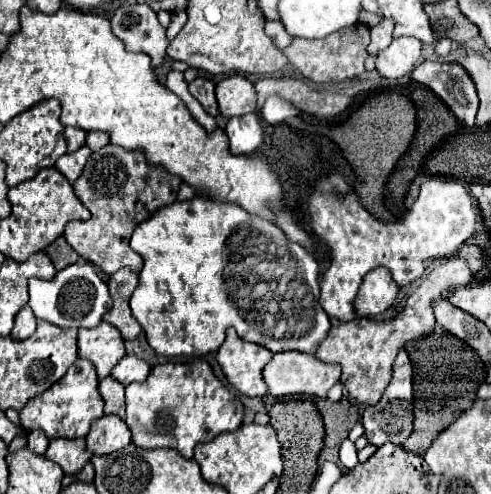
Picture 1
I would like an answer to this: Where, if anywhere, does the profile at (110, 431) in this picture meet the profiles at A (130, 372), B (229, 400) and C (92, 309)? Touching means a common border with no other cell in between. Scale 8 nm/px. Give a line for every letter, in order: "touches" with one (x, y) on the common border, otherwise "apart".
A: apart
B: touches (129, 428)
C: apart

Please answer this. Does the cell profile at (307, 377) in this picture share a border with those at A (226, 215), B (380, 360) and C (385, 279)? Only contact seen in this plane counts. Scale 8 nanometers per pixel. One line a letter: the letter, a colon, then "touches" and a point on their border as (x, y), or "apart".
A: touches (294, 350)
B: touches (332, 363)
C: apart

